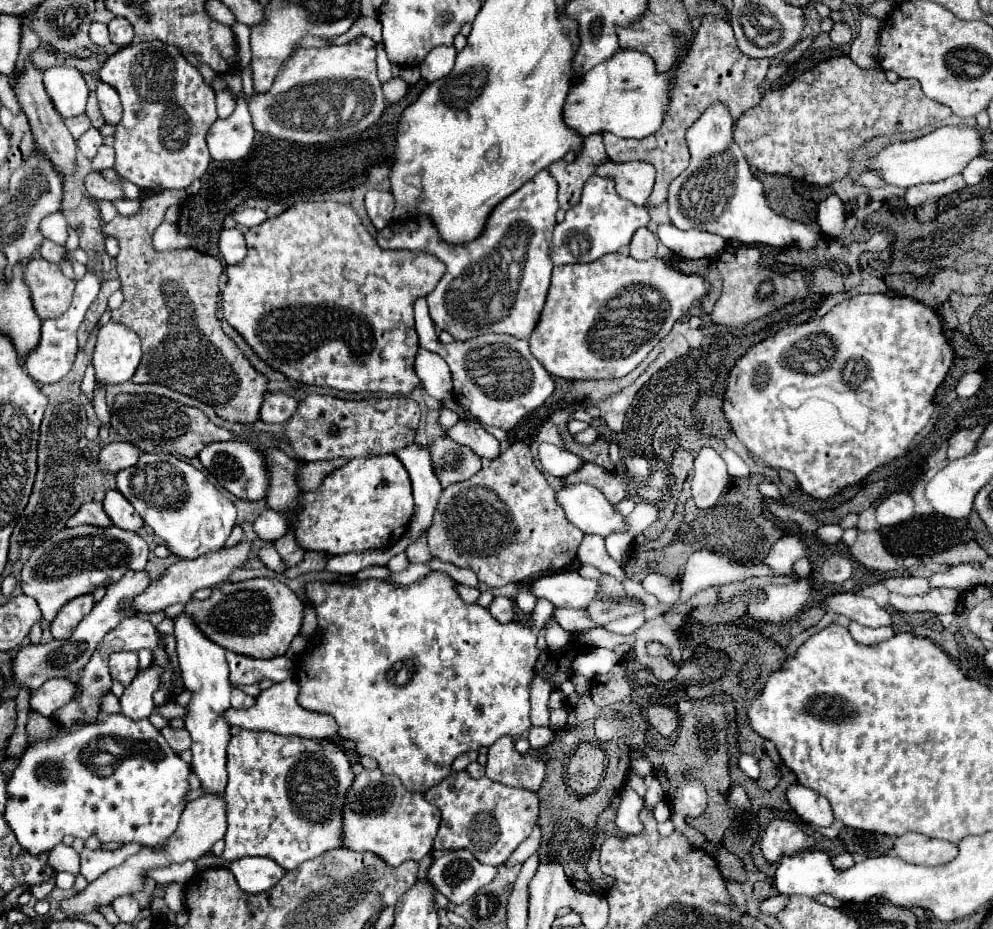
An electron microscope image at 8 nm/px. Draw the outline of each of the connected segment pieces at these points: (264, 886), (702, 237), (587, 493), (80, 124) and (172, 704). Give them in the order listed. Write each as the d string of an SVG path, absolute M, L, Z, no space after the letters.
M248 857L232 861L230 871L234 873L240 889L252 895L270 891L286 875L286 871L276 861L264 857Z
M674 225L658 227L658 239L678 253L680 257L688 259L712 259L724 251L724 239L720 235L704 233L704 231L680 231Z
M578 483L572 487L562 487L556 493L556 501L564 507L568 519L582 533L596 533L608 537L612 533L626 533L628 523L616 505L612 505L596 487L588 483Z
M80 115L80 117L74 117L74 119L66 119L66 127L70 129L74 139L80 139L82 133L88 131L92 125L90 125L90 119L86 115Z
M170 699L168 703L156 707L156 713L162 715L162 717L166 717L168 721L174 721L174 719L182 719L182 721L184 721L184 719L186 719L184 715L188 715L186 707L184 707L184 705L178 705L174 699Z

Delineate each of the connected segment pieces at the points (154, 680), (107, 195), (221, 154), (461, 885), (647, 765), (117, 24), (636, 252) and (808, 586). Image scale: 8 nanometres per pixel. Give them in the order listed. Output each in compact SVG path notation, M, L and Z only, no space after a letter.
M148 667L144 673L134 677L130 687L126 687L124 695L120 697L120 715L140 721L154 713L152 693L160 687L158 675L158 667Z
M88 173L85 178L85 187L90 195L94 194L96 199L112 199L112 197L118 197L122 199L122 189L118 185L112 185L108 181L102 179L102 175L98 173Z
M234 71L224 75L228 87L237 95L236 111L228 119L218 119L208 135L206 143L212 159L216 161L238 161L242 159L254 141L252 119L245 102L241 73Z
M454 851L438 857L428 869L428 877L434 887L454 905L470 899L470 895L490 883L494 875L496 867L480 865L470 851Z
M642 757L642 759L634 759L632 761L630 771L636 773L636 775L640 775L640 777L646 777L646 775L652 775L654 773L654 767L652 767L652 763L648 759Z
M114 17L110 23L108 23L108 31L110 31L110 39L114 45L118 47L124 47L124 45L130 45L134 41L134 29L130 27L130 23L126 23L122 17Z
M646 227L638 229L630 241L630 257L634 257L636 261L644 261L644 259L654 257L656 243L658 243L658 239L650 229L646 229Z
M802 577L790 585L770 585L764 589L768 595L764 603L752 605L748 615L764 623L782 623L800 611L812 591L812 577Z

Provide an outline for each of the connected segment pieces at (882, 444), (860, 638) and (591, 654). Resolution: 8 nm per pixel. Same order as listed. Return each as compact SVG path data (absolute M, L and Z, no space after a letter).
M856 295L848 301L838 303L830 313L818 319L810 319L800 325L786 325L772 337L760 341L758 345L750 347L748 353L730 369L728 375L728 389L724 397L724 415L732 425L736 437L748 447L752 455L762 459L768 467L792 471L798 479L800 489L816 499L826 499L838 493L842 487L858 483L874 469L902 457L908 451L912 439L926 427L934 411L934 393L948 375L954 361L954 349L950 347L948 339L942 331L942 317L924 303L918 303L910 297L888 297L888 295Z
M850 623L848 631L850 631L852 639L862 645L878 645L894 635L890 627L864 627L860 623Z
M586 649L572 659L572 675L584 675L592 681L596 675L610 673L616 661L616 655L608 649Z

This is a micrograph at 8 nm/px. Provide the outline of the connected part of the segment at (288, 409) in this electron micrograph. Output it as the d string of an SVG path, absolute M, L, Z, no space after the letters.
M268 393L264 397L260 419L266 423L286 423L298 409L298 399L286 393Z

